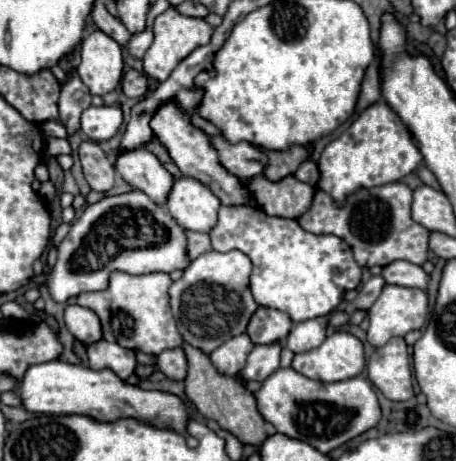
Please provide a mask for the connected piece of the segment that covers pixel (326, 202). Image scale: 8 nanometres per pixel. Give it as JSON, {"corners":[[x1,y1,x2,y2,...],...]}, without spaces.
{"corners":[[389,183,371,189,359,189,347,195,345,205,335,205,333,197,317,189,309,211,299,219,305,231,315,235,337,235,341,237,355,255,359,267,385,267,397,259,423,265,429,253,429,231,411,219,413,191,405,183]]}

